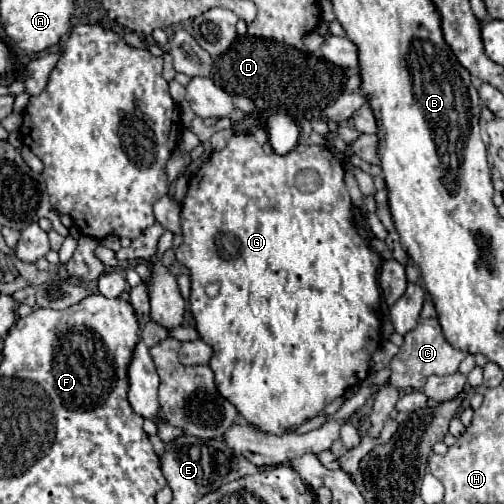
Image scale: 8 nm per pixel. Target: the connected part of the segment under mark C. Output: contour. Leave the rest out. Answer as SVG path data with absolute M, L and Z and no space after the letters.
M421 318L419 324L405 334L405 342L399 348L399 354L391 360L391 378L389 382L403 390L403 388L411 388L411 390L421 390L425 386L425 380L433 374L437 376L447 376L447 374L455 374L459 370L461 360L465 358L465 354L457 348L453 348L445 336L443 330L439 326L437 318Z

